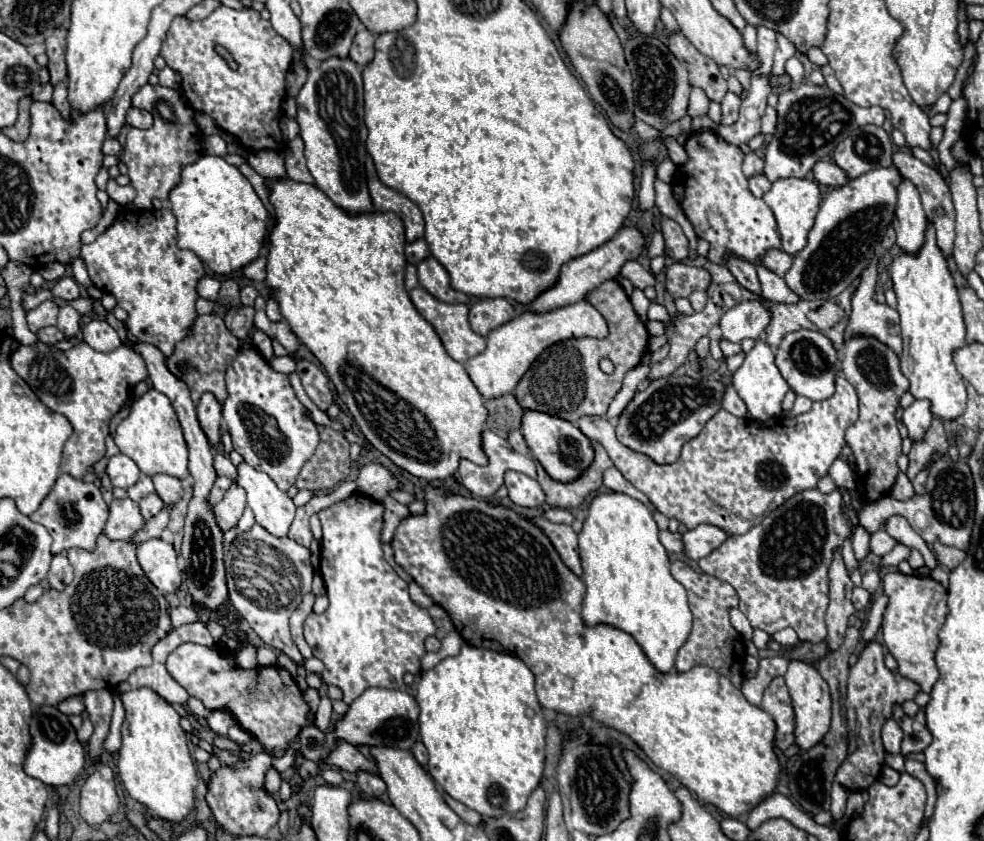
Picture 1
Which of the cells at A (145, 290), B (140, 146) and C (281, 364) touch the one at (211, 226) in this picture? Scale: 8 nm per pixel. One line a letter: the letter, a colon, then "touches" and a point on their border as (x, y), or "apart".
A: touches (176, 239)
B: touches (180, 176)
C: apart

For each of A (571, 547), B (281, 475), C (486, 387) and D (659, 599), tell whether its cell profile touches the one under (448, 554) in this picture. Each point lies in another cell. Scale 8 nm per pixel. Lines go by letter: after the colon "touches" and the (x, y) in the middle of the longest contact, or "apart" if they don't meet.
A: touches (553, 547)
B: apart
C: apart
D: touches (618, 629)

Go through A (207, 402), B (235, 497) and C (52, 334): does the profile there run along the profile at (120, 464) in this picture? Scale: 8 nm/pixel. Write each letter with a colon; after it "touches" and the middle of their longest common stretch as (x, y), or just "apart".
A: apart
B: apart
C: apart

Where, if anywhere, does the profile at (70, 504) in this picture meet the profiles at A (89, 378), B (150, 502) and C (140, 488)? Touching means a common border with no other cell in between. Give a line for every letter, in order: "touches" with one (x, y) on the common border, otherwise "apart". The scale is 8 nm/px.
A: touches (71, 475)
B: apart
C: apart

